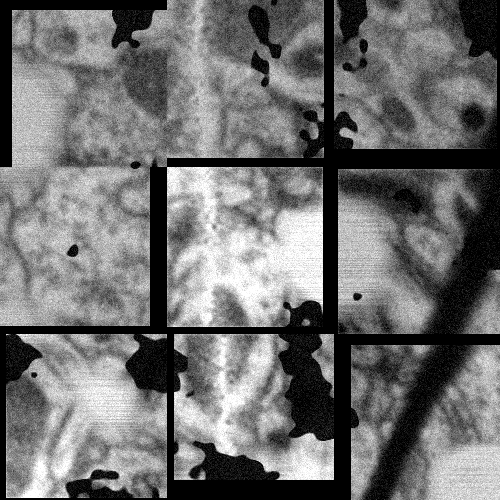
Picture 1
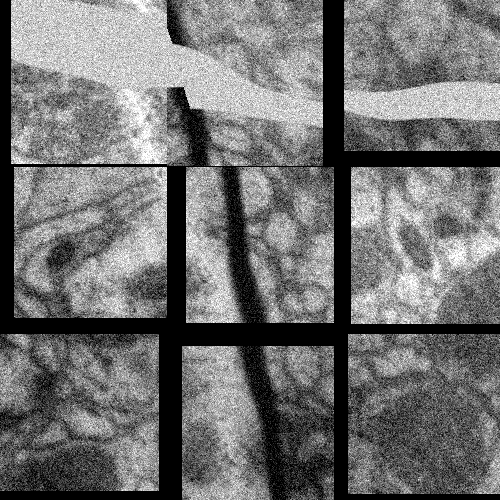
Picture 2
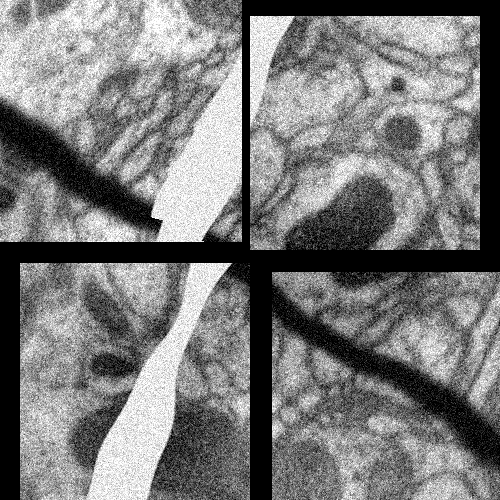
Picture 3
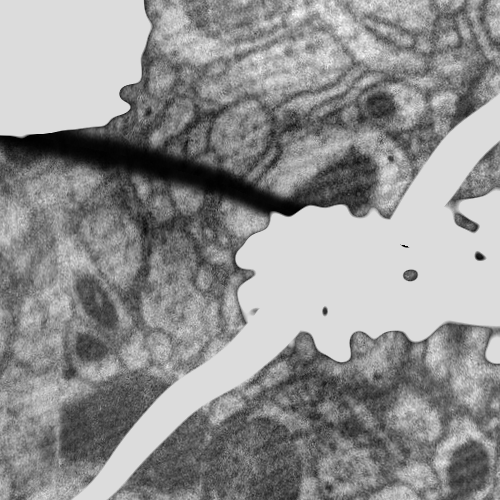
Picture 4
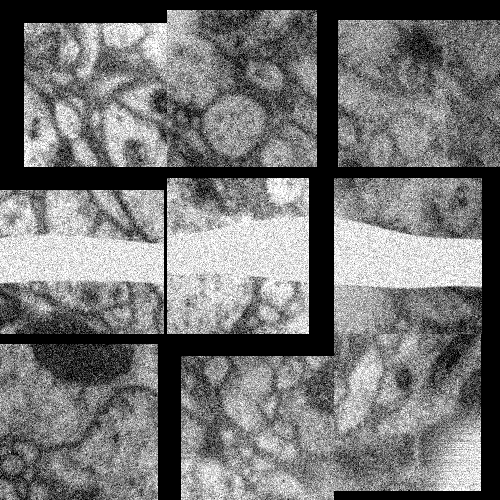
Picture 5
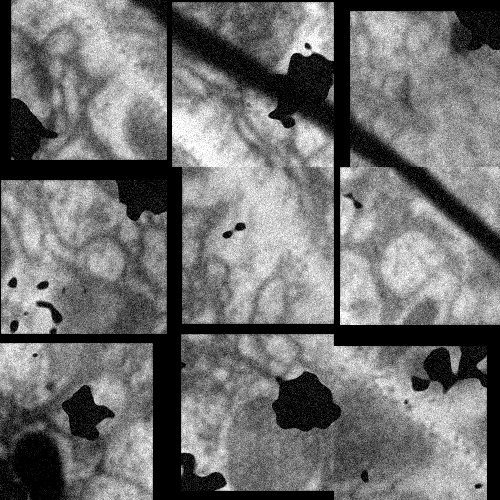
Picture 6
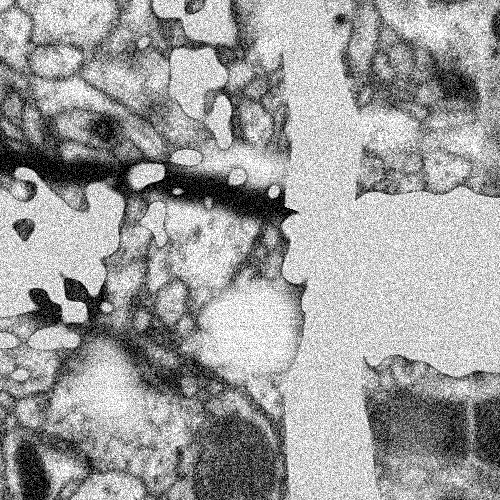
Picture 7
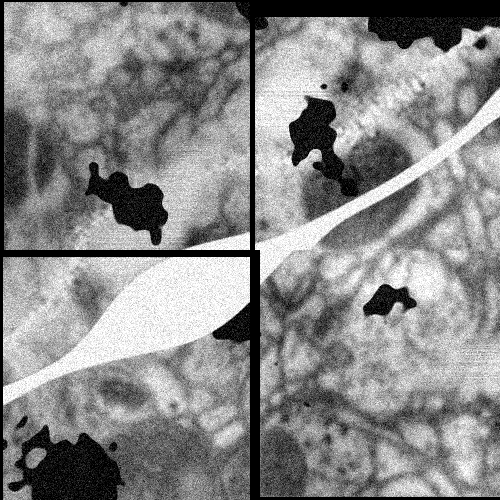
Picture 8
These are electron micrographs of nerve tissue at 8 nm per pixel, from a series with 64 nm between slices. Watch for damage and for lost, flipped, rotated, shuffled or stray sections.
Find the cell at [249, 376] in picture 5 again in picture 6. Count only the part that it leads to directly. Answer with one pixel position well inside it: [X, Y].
[269, 303]

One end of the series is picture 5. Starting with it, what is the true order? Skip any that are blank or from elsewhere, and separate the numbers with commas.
5, 7, 2, 6, 4, 3, 8, 1

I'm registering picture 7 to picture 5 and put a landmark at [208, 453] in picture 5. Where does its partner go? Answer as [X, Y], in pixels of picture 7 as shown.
[168, 386]

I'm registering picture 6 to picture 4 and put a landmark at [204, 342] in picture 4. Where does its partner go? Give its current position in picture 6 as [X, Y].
[302, 343]

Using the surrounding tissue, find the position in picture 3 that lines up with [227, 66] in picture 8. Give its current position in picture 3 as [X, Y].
[214, 70]

